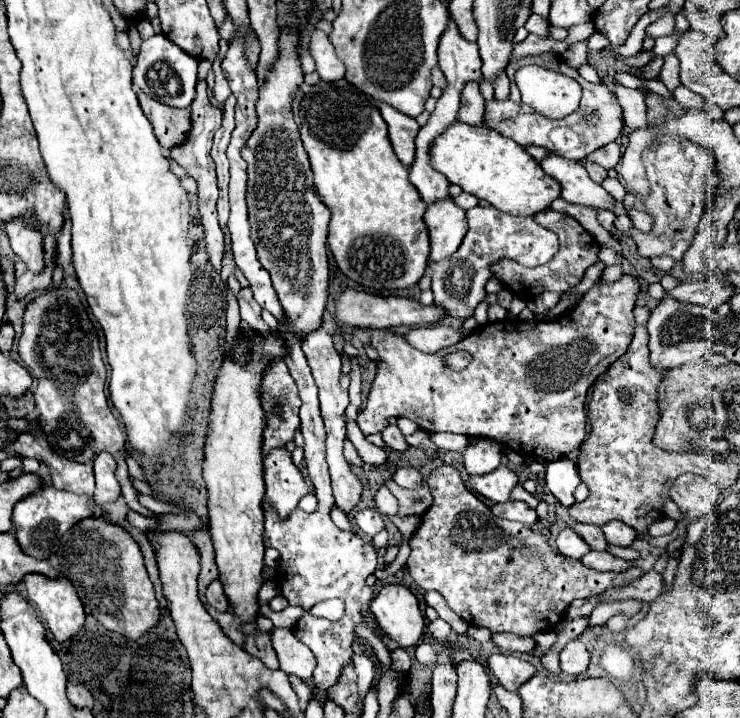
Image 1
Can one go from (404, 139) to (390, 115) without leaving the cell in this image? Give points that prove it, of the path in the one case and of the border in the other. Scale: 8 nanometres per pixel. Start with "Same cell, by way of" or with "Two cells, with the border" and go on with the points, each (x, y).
Same cell, by way of (401, 133)

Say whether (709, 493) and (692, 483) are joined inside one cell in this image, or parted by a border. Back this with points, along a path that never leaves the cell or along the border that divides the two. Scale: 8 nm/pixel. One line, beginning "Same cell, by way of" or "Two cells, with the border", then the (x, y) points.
Same cell, by way of (701, 491)

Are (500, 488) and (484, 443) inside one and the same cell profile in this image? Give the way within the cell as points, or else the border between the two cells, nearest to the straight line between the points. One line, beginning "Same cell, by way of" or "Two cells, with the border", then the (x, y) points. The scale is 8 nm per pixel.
Two cells, with the border (471, 476), (484, 476), (490, 474), (491, 472), (494, 472), (504, 462)

